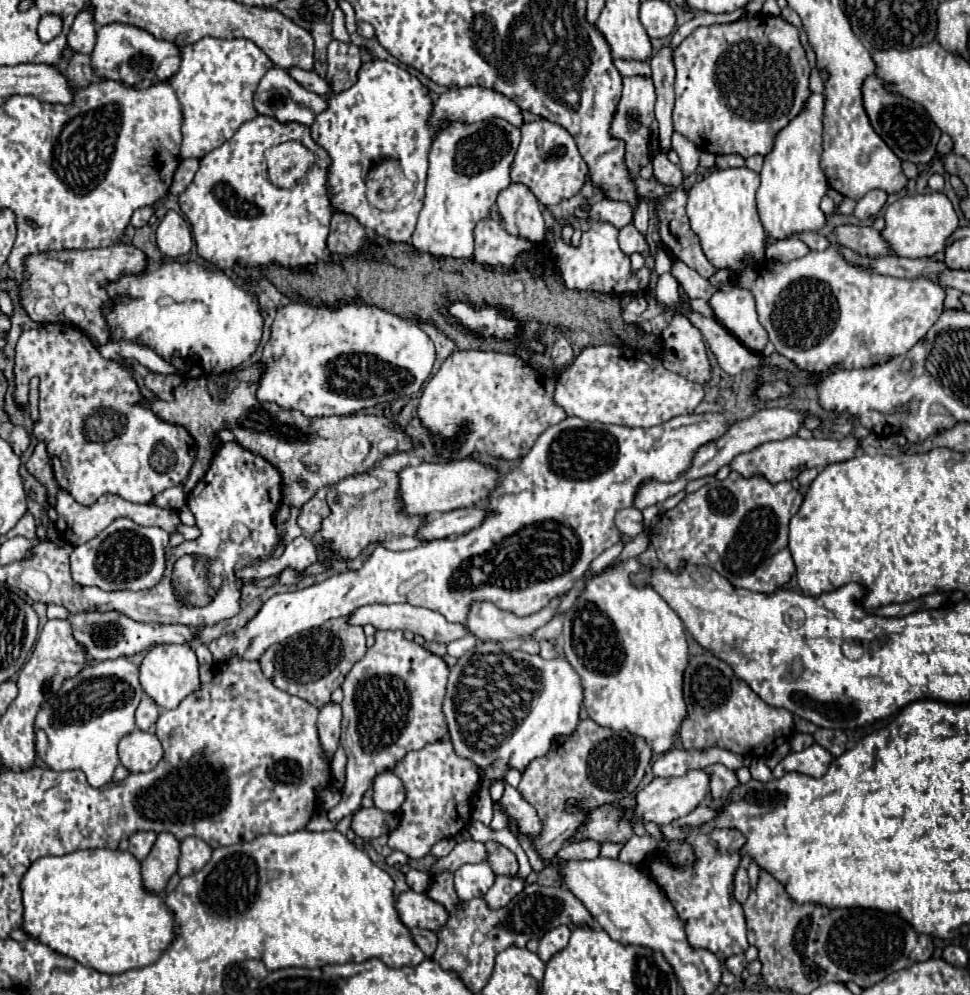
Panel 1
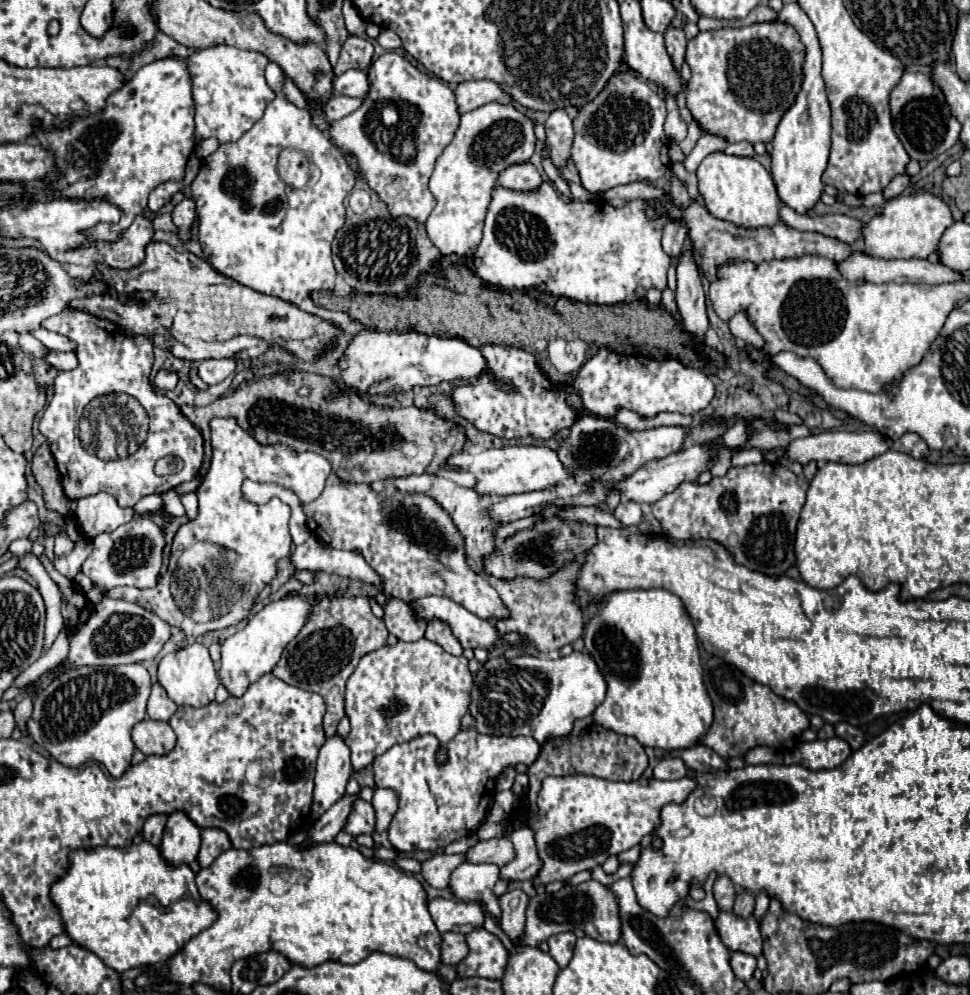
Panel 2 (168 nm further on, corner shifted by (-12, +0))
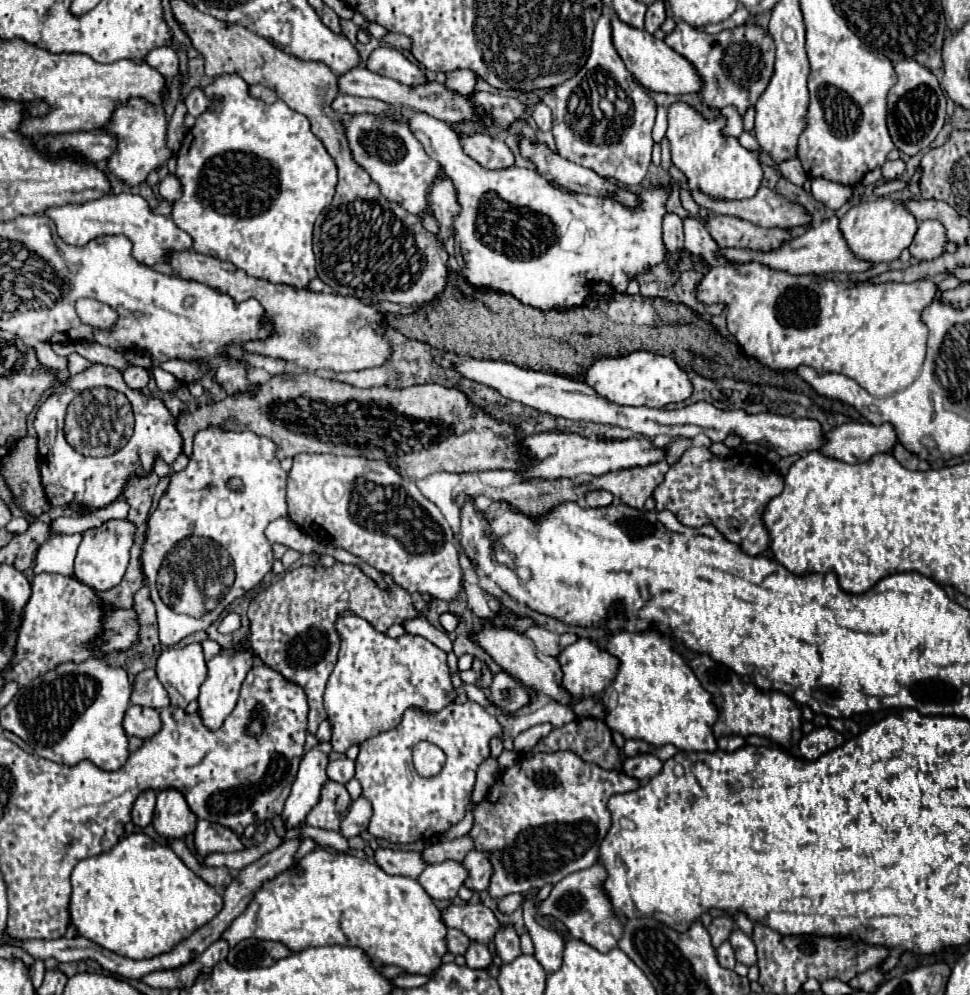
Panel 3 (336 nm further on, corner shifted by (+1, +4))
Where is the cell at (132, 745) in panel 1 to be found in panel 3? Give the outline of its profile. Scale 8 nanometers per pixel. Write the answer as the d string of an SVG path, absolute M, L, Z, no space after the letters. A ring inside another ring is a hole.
M129 706L125 712L123 728L127 736L139 736L139 738L151 738L159 732L161 728L161 718L155 708L145 708L145 706Z

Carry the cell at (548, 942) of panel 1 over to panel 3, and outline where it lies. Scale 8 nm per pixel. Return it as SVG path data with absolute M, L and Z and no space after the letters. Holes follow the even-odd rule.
M547 884L537 892L537 896L523 902L525 926L529 930L529 936L531 936L533 944L535 944L535 958L545 968L547 974L553 974L553 972L557 972L561 968L563 948L565 948L565 940L555 930L549 930L549 928L535 922L535 908L539 906L539 900L547 898L551 888L553 886Z

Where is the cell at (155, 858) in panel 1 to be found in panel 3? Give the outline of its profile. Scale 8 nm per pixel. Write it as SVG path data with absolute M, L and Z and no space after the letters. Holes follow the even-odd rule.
M175 788L157 792L157 806L153 814L153 826L157 834L167 838L183 838L193 832L197 816L191 812L183 792Z

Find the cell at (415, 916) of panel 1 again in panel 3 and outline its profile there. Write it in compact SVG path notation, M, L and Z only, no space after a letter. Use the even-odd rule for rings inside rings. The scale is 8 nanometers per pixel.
M465 904L465 906L449 906L443 910L443 920L451 928L459 928L471 940L489 944L495 934L503 928L503 924L495 918L495 914L483 904Z

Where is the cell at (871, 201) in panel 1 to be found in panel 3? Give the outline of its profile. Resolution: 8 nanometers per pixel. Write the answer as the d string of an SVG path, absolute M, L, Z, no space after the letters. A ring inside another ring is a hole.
M901 158L899 160L887 160L883 164L883 178L885 180L895 180L903 174L903 170L905 170L905 162Z

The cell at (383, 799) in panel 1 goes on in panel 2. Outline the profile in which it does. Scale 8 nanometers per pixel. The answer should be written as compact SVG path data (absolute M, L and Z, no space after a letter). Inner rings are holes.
M376 788L372 806L376 808L376 832L388 830L396 810L398 810L398 794L390 788Z

